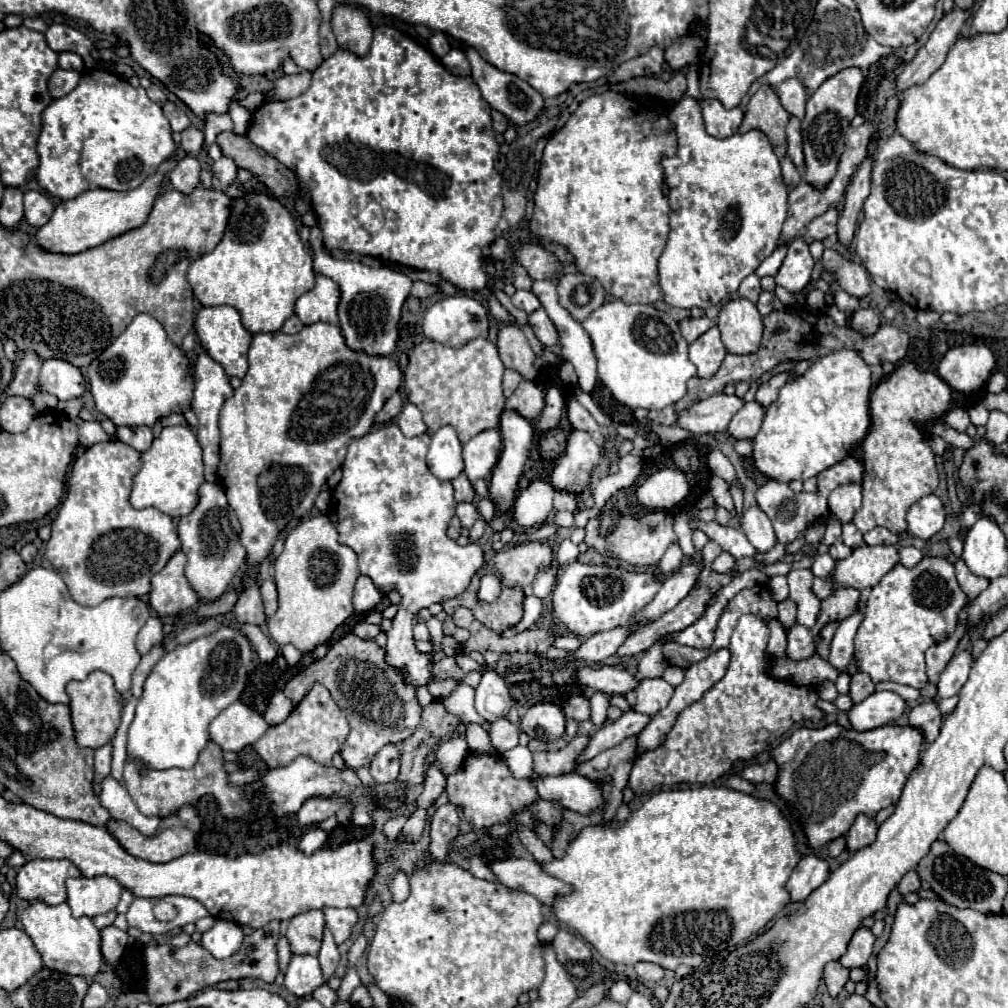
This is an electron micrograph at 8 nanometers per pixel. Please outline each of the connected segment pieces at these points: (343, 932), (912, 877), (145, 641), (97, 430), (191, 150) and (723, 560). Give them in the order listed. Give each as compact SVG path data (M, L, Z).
M325 907L323 913L325 913L325 919L327 919L327 927L331 929L337 945L347 941L355 923L357 923L357 911L351 909L351 907L347 907L347 909Z
M915 871L905 873L903 879L897 883L897 889L899 889L901 895L905 895L905 893L913 893L913 891L917 891L919 887L921 887L921 879L919 879L919 875L917 875Z
M149 617L147 619L147 623L141 627L141 631L137 635L137 651L141 655L149 653L151 647L161 645L161 641L163 641L163 631L161 629L163 629L163 623L161 623L159 617Z
M83 421L79 425L79 443L83 447L91 447L95 443L101 443L107 439L107 433L101 429L99 421Z
M189 127L181 133L181 147L187 155L195 157L203 147L203 131L197 127Z
M721 553L713 563L711 563L711 571L713 573L727 573L731 567L733 567L733 563L735 563L735 559L729 555L729 553Z

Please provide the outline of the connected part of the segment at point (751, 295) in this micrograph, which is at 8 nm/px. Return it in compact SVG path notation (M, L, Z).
M753 273L749 275L747 279L743 279L743 283L739 285L739 291L737 291L741 297L749 299L751 303L757 303L759 299L759 293L761 293L761 283L759 283L759 277Z

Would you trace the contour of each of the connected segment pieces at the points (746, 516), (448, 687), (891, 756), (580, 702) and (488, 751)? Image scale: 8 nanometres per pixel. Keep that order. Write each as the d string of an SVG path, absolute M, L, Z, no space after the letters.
M757 505L755 507L749 507L743 513L741 523L739 523L739 529L747 535L749 543L755 547L757 553L767 553L777 543L777 535L773 531L771 519Z
M447 679L447 681L433 681L433 683L429 683L429 685L431 685L431 687L429 687L429 693L431 693L435 699L445 699L445 697L449 697L451 691L457 687L457 681Z
M837 723L821 729L799 727L771 751L779 767L775 791L797 813L807 845L819 849L843 837L859 813L875 817L881 809L897 803L909 773L919 763L921 747L921 731L909 725L883 725L863 733Z
M573 695L567 699L563 705L563 711L567 717L577 719L577 721L587 721L589 719L589 699L585 695Z
M467 725L467 733L465 733L465 739L469 743L469 751L477 753L477 755L495 755L497 749L493 747L491 739L489 739L489 733L481 727L481 725Z

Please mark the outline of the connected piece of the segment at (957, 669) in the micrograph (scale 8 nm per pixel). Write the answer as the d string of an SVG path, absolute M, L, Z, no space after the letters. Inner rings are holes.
M963 649L957 651L953 655L953 659L947 663L945 671L941 673L941 679L937 683L939 689L939 697L953 697L959 693L959 689L965 685L965 681L969 679L969 669L973 665L973 657L971 651Z

